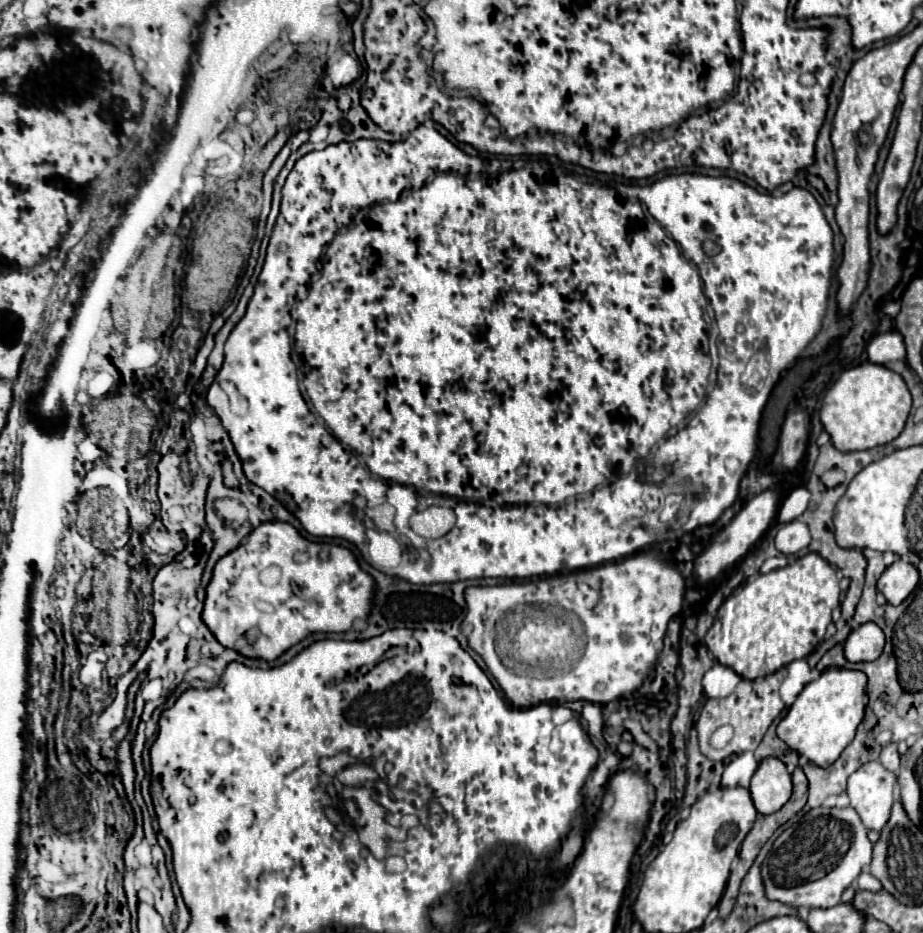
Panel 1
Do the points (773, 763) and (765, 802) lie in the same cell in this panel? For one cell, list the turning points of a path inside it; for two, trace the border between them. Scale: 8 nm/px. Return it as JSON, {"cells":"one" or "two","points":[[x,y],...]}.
{"cells":"one","points":[[767,783]]}

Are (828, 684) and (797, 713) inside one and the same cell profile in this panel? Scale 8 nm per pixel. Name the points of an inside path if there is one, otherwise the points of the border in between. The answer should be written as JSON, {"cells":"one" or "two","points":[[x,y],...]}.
{"cells":"one","points":[[807,694]]}

